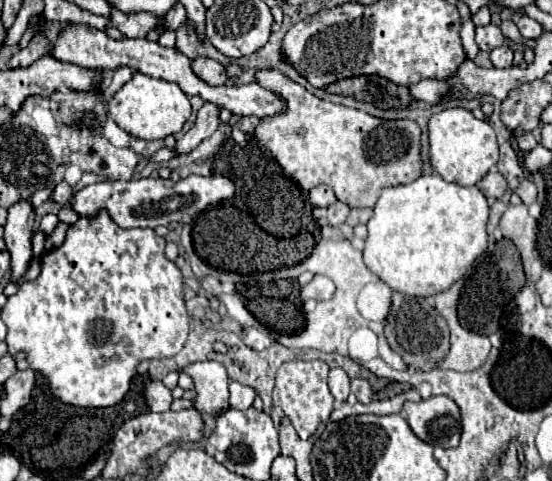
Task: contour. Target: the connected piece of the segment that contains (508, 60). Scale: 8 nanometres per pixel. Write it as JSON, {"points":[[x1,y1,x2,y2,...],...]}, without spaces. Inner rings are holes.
{"points":[[502,45,490,53,490,61,494,67,506,69,506,67,512,67,512,55,514,55,512,49,508,45]]}

